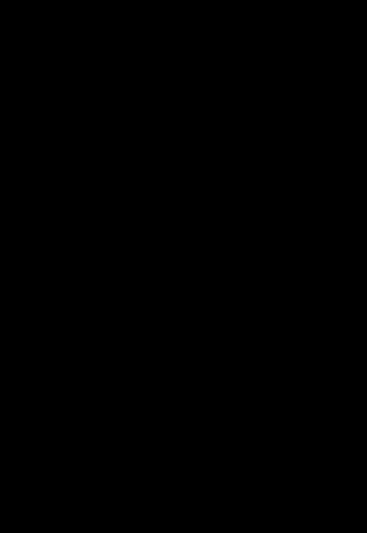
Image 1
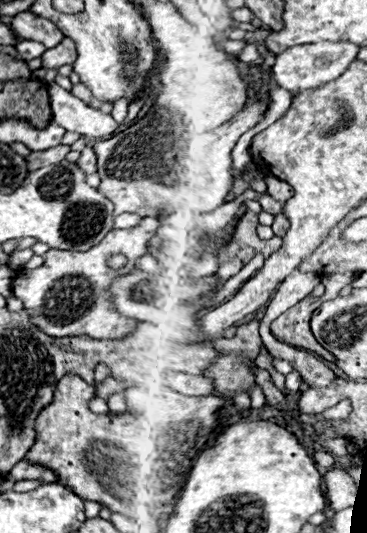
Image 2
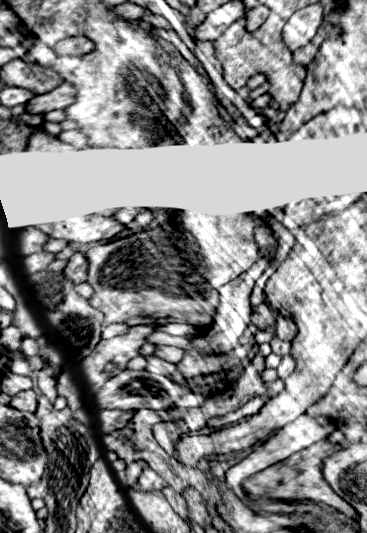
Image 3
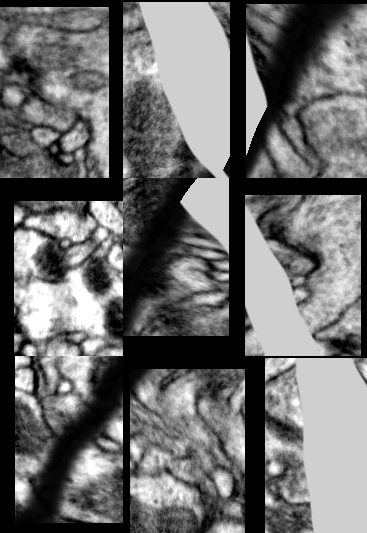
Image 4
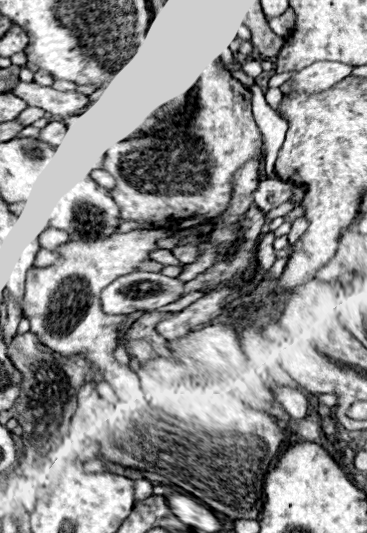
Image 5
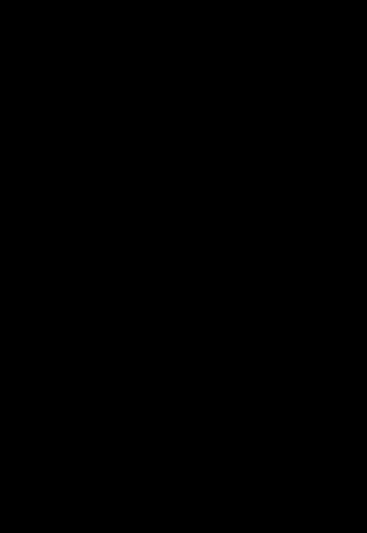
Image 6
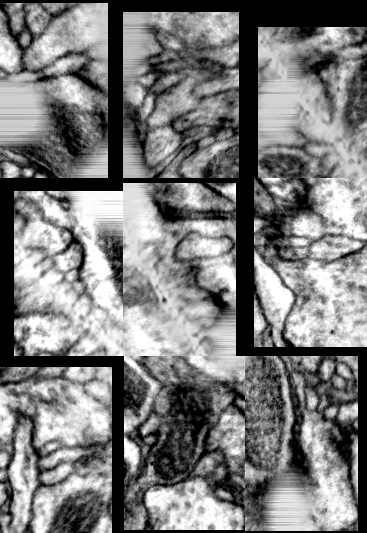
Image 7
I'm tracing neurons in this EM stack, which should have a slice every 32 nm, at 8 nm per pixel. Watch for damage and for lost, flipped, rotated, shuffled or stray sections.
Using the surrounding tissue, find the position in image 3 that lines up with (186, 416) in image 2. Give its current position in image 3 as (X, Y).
(172, 529)

